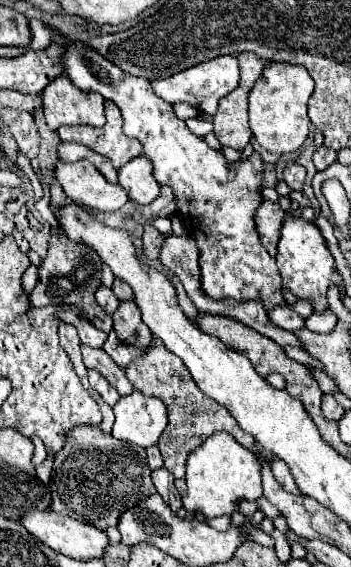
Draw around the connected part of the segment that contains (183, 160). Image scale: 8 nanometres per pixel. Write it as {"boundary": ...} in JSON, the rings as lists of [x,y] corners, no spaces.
{"boundary":[[[60,31],[54,33],[52,43],[62,47],[62,65],[64,75],[80,89],[84,91],[96,91],[104,99],[110,99],[118,105],[124,117],[124,133],[128,137],[136,137],[144,145],[144,155],[154,165],[154,177],[160,185],[170,185],[178,205],[176,211],[184,219],[186,231],[196,239],[200,249],[200,271],[202,271],[202,289],[212,299],[236,299],[236,301],[250,301],[260,299],[264,309],[272,309],[280,303],[284,303],[282,297],[282,281],[276,267],[276,261],[268,255],[268,251],[260,245],[256,225],[254,225],[254,211],[260,205],[260,181],[262,181],[262,159],[258,153],[254,153],[248,161],[236,161],[228,163],[222,155],[222,151],[210,149],[204,139],[196,137],[182,119],[174,115],[174,109],[170,103],[162,101],[154,91],[148,79],[132,77],[130,73],[124,73],[116,65],[112,65],[108,59],[104,59],[96,49],[90,49],[86,43],[64,37]]]}

